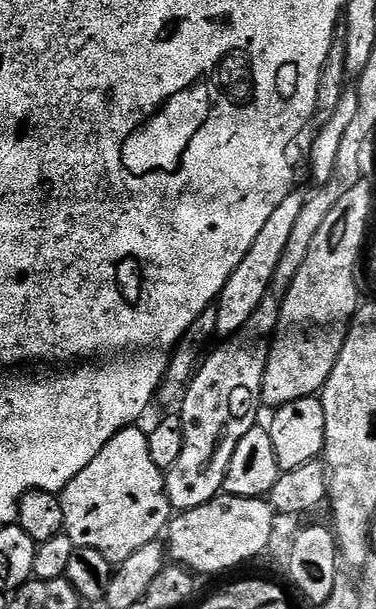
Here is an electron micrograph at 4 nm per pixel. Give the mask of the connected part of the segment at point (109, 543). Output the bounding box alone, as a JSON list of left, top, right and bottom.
[61,427,173,563]

